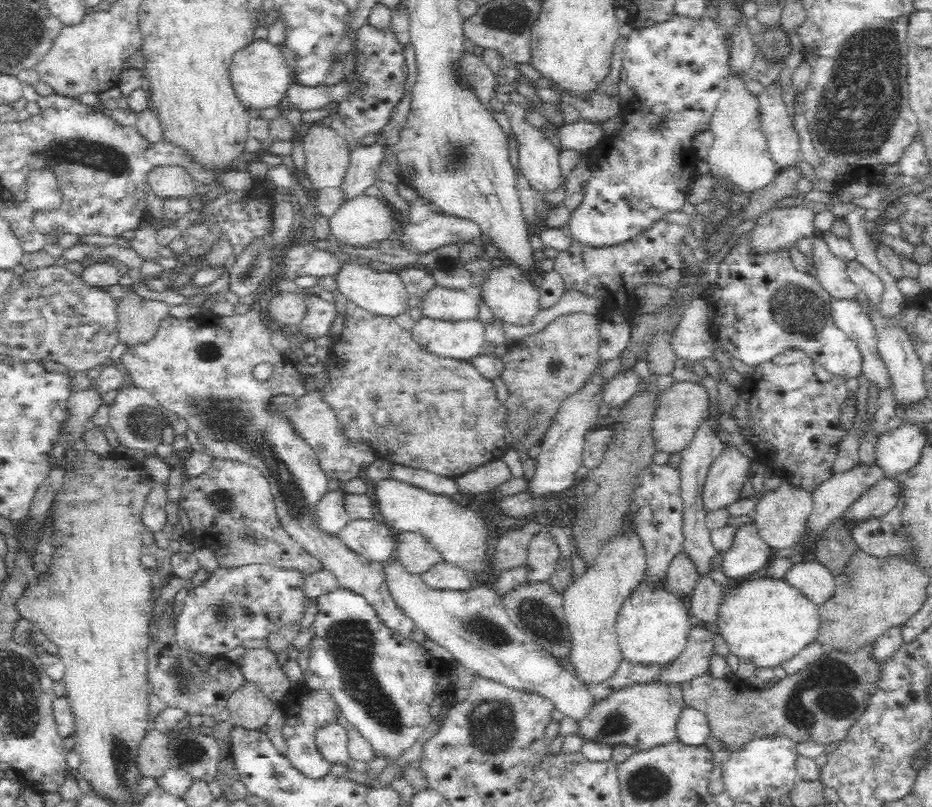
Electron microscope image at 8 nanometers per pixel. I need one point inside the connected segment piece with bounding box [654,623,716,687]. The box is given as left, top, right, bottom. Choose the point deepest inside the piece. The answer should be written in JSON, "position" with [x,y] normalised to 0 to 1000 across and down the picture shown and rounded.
{"position":[745,819]}

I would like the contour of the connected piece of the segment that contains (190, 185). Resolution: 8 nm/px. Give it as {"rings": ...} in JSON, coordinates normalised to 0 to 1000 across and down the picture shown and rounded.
{"rings":[[[173,204],[161,211],[158,229],[174,245],[201,244],[215,237],[206,216],[195,206]]]}

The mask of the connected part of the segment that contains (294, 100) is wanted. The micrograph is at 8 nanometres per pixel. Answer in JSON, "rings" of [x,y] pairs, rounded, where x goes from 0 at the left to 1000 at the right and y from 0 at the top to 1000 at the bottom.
{"rings":[[[364,102],[357,108],[351,109],[341,105],[340,108],[324,107],[322,103],[312,103],[305,114],[303,124],[296,129],[296,135],[303,139],[307,134],[315,134],[322,139],[337,136],[348,133],[351,129],[357,129],[367,121],[373,119],[373,107],[376,103]]]}

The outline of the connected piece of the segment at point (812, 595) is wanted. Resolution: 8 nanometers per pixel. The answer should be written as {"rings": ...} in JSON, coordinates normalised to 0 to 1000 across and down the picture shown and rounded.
{"rings":[[[872,691],[852,699],[843,709],[841,720],[874,750],[895,736],[895,713]]]}

